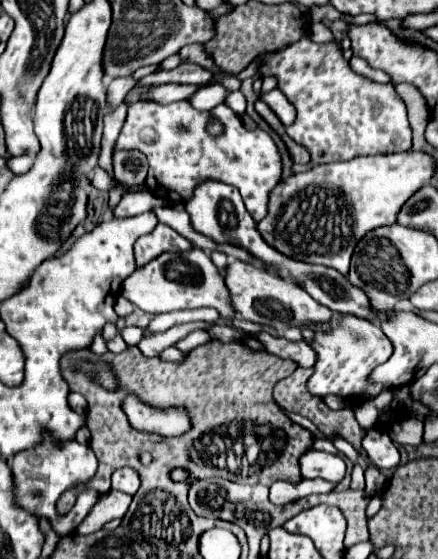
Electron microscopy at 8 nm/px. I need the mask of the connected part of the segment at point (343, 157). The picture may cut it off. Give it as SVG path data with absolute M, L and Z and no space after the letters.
M304 37L278 53L260 55L256 61L260 79L276 77L278 89L296 107L298 117L286 133L308 149L314 165L348 161L360 155L398 153L412 147L406 107L394 85L382 85L354 73L336 41L314 43Z

